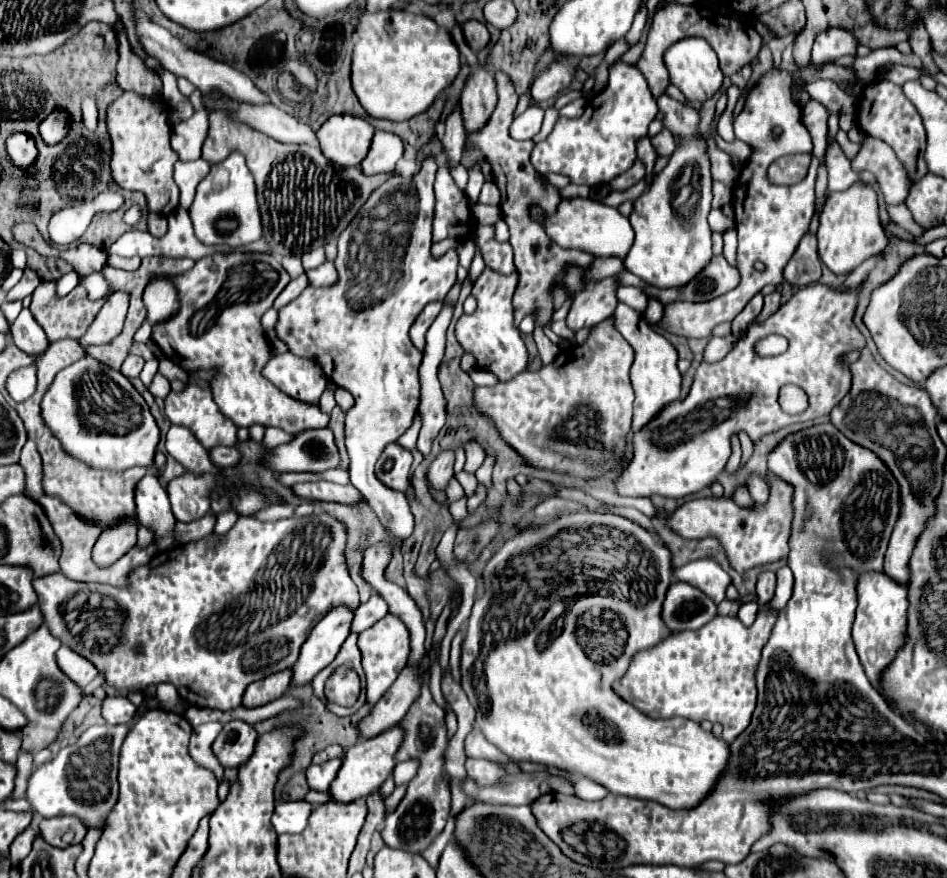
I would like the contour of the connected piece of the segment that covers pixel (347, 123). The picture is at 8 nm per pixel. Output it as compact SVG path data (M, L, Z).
M331 115L319 129L317 139L323 155L343 167L359 165L371 145L375 129L353 115Z

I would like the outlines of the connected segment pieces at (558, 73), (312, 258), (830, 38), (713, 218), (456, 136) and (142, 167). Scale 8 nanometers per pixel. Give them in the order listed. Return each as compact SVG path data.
M563 59L561 63L553 63L545 73L541 73L531 87L531 97L535 99L535 103L547 101L555 95L559 95L561 89L567 89L573 81L573 67L567 59Z
M317 247L317 249L311 249L309 253L303 253L301 261L303 261L303 269L305 269L305 271L309 271L309 269L313 269L313 267L319 267L319 265L325 261L325 251L323 247Z
M837 27L827 29L827 31L819 33L813 43L811 63L817 65L823 61L843 57L843 55L855 55L855 47L857 47L857 41L849 31L837 29Z
M713 209L713 211L709 213L708 223L709 227L711 227L713 231L719 231L719 233L723 233L723 231L727 231L729 227L733 227L733 225L735 225L733 221L725 219L725 217L721 215L721 211L719 211L719 209Z
M457 105L453 109L453 113L447 117L441 143L445 147L449 165L457 165L461 161L461 149L463 149L463 143L465 143L465 125L463 125L461 105Z
M123 93L117 101L113 101L113 103L107 107L107 129L109 129L109 137L111 137L111 175L113 175L115 183L117 183L119 187L123 187L123 189L141 191L141 193L147 197L147 207L149 207L149 211L161 213L161 211L165 209L165 205L169 205L167 211L169 211L171 207L177 207L177 185L175 185L175 181L173 181L173 163L177 161L177 153L173 151L173 147L171 147L171 143L169 143L169 131L171 131L171 127L169 127L169 111L167 111L167 105L165 105L165 103L157 103L157 105L155 105L155 103L147 103L147 99L139 99L139 95Z

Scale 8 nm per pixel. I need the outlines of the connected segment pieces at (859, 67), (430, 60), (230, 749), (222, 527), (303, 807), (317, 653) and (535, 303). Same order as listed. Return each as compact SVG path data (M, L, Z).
M877 49L877 51L871 51L867 57L857 57L857 61L853 63L853 69L857 73L857 83L861 83L861 85L871 83L877 75L877 67L883 63L889 63L889 61L909 65L909 67L921 67L919 59L913 55L905 57L897 49Z
M365 11L359 17L357 29L359 39L355 43L353 63L351 63L351 85L363 105L363 109L375 119L405 121L413 115L419 115L429 109L439 91L447 89L459 73L459 51L445 27L439 27L431 17L401 13L401 11Z
M229 721L223 725L223 731L213 741L211 749L223 767L241 767L247 763L255 751L257 733L245 721Z
M223 511L223 513L217 513L217 523L215 523L215 533L217 535L225 535L235 523L237 523L239 515L233 513L233 511Z
M277 801L273 811L273 827L281 833L301 833L307 825L311 805L307 801Z
M337 607L311 629L307 641L301 647L301 655L291 669L291 687L303 687L311 683L311 679L335 659L339 647L349 635L351 619L353 611L347 611L347 607Z
M495 71L495 83L497 83L497 107L495 107L493 115L489 117L489 121L481 129L469 133L469 141L475 143L475 147L479 147L479 151L489 161L489 165L493 169L493 181L499 187L501 197L503 197L501 199L501 213L503 213L505 223L509 225L509 233L511 233L509 243L513 245L515 265L519 269L519 285L513 295L515 325L521 323L523 315L531 315L535 309L539 311L537 321L541 325L547 325L553 315L553 305L549 301L549 289L555 287L557 275L563 271L563 265L575 263L575 265L589 267L595 261L595 257L585 251L563 249L557 243L551 243L551 239L547 239L543 227L539 227L539 223L531 223L531 219L527 219L527 207L531 203L539 203L541 207L547 207L547 211L555 211L555 207L561 199L561 193L557 187L563 188L571 181L564 175L549 173L543 177L535 171L535 167L529 161L535 143L531 139L529 141L515 141L509 135L509 125L513 123L513 113L515 113L519 101L519 95L515 93L515 85L505 71Z

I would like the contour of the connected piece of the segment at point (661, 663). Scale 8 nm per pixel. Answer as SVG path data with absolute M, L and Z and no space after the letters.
M761 609L751 627L745 627L737 617L717 615L711 623L707 623L699 631L673 633L671 639L665 639L663 643L659 643L647 651L639 651L633 657L625 677L621 677L615 683L615 691L619 691L619 695L623 699L627 699L627 703L637 707L645 715L651 715L653 719L657 719L657 717L665 719L665 717L677 715L677 717L685 717L685 719L691 719L697 723L703 719L709 719L711 723L719 723L723 727L723 739L727 743L731 743L751 721L755 701L757 701L755 671L761 661L761 651L763 651L765 643L769 641L771 631L775 627L777 615L779 615L779 611L775 611L775 609L773 611Z

